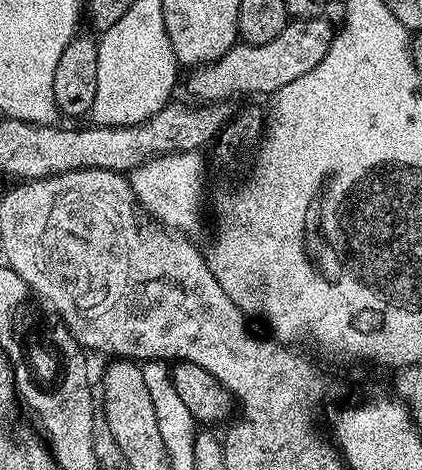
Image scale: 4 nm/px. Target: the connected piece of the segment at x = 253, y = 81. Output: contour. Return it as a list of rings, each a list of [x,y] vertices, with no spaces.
[[[326,17],[291,18],[286,28],[276,37],[272,37],[272,41],[259,47],[239,42],[216,62],[193,68],[189,72],[190,80],[186,83],[186,91],[191,95],[191,100],[202,105],[235,101],[234,99],[240,98],[241,95],[273,96],[275,91],[284,89],[284,85],[296,81],[296,77],[312,73],[312,69],[316,69],[316,65],[324,61],[335,34],[335,24],[330,24]]]

